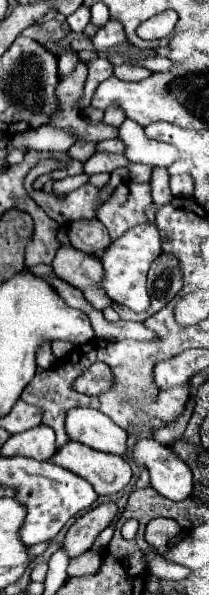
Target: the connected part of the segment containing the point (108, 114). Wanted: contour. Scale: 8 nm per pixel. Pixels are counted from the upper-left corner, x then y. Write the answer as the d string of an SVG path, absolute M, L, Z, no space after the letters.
M108 108L106 112L104 112L104 122L106 124L112 124L112 126L120 126L122 122L124 122L124 114L122 114L122 110L120 108Z

